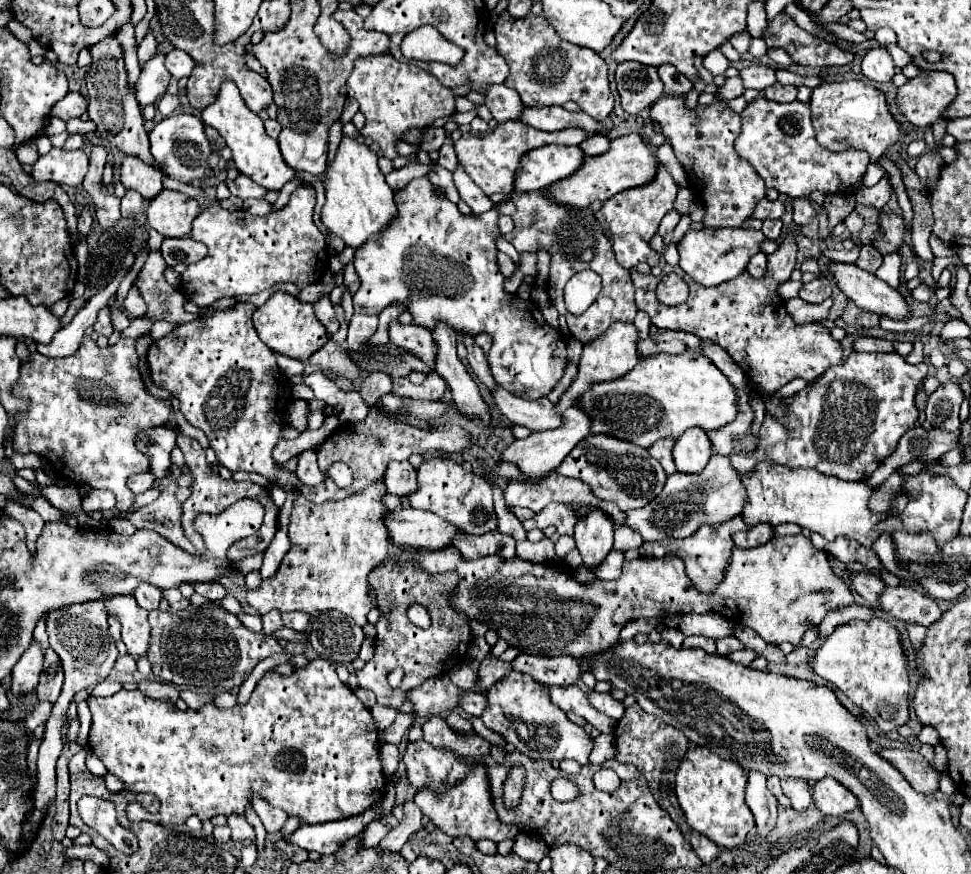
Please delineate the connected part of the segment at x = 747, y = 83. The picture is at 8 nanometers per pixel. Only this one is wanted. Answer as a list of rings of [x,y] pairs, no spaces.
[[[751,65],[741,69],[741,79],[743,79],[743,87],[745,89],[757,89],[763,91],[765,87],[773,85],[775,79],[775,69],[767,67],[767,65]]]

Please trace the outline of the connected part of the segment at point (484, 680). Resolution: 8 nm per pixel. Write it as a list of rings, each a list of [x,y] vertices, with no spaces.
[[[487,655],[481,665],[479,665],[479,679],[481,679],[481,689],[489,689],[493,683],[503,679],[512,670],[510,662],[501,661],[493,655]]]

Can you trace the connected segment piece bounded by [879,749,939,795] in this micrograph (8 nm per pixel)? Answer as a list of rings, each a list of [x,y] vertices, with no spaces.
[[[881,749],[879,751],[887,761],[891,761],[901,775],[911,783],[911,787],[919,793],[933,795],[939,789],[939,773],[933,771],[931,765],[917,751],[909,749]]]

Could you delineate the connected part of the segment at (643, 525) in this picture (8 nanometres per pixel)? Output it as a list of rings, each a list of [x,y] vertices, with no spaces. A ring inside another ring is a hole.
[[[713,455],[707,467],[699,475],[691,473],[673,473],[667,477],[663,493],[639,509],[639,521],[635,531],[641,533],[645,541],[661,541],[665,537],[683,539],[693,535],[703,523],[723,523],[741,513],[745,503],[745,487],[739,481],[739,475],[733,467],[725,467],[725,455]],[[699,493],[699,503],[695,495]]]

